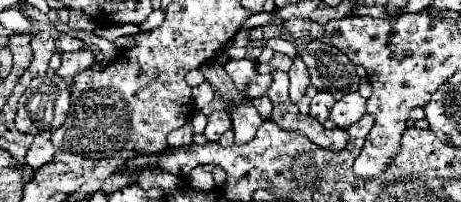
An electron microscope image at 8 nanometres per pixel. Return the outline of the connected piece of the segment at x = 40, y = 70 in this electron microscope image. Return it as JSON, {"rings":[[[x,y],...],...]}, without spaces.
{"rings":[[[48,31],[38,33],[32,39],[32,49],[34,49],[34,59],[32,59],[32,65],[30,65],[30,77],[32,79],[43,77],[42,75],[45,75],[46,69],[48,69],[48,61],[52,57],[52,53],[56,51],[52,33],[48,33]]]}

